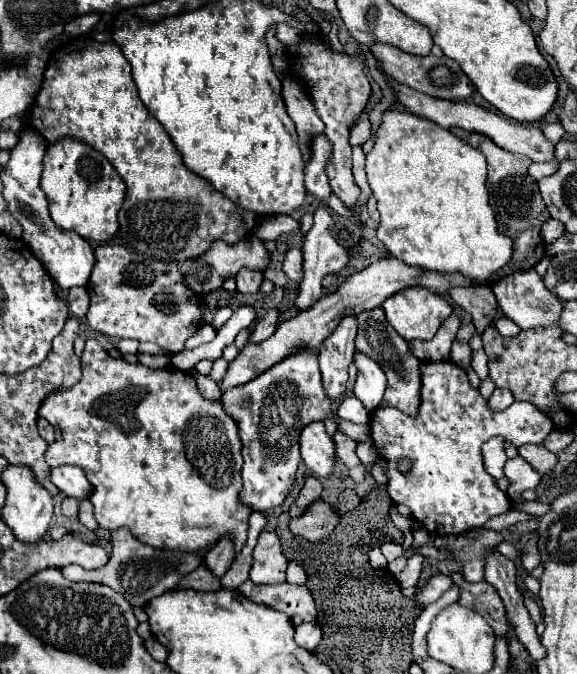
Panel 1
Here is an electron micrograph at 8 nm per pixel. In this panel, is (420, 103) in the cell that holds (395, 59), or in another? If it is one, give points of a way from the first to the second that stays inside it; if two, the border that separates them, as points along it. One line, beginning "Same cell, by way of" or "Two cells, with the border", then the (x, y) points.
Two cells, with the border (388, 77), (393, 78), (398, 84), (413, 88), (422, 94), (428, 94), (428, 96), (433, 96), (434, 98), (460, 101)

